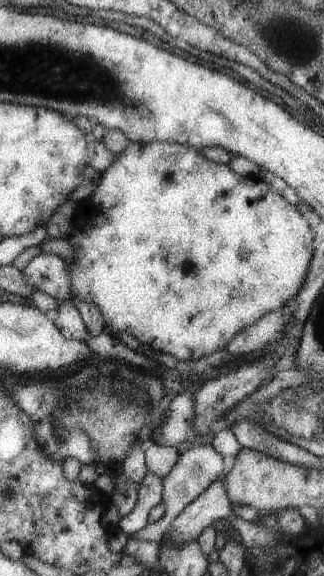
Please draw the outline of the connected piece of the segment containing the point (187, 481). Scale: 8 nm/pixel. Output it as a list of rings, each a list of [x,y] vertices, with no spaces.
[[[212,445],[190,446],[185,452],[179,453],[176,462],[162,479],[161,503],[164,507],[164,514],[161,519],[153,523],[146,523],[140,530],[130,536],[136,540],[152,541],[156,544],[161,542],[165,531],[169,528],[172,520],[180,514],[180,511],[192,502],[199,494],[202,494],[211,482],[220,478],[227,470],[228,460],[226,460]]]

